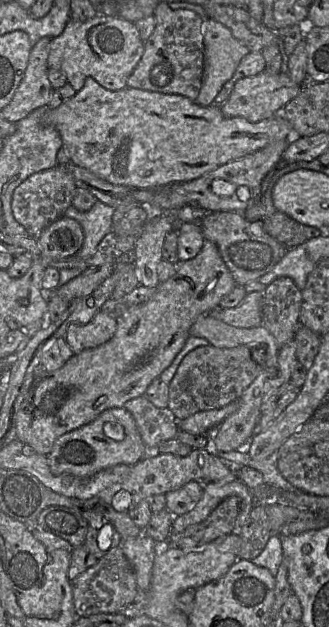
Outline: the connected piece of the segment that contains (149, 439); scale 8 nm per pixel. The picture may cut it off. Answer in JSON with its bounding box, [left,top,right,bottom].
[124,396,180,452]

